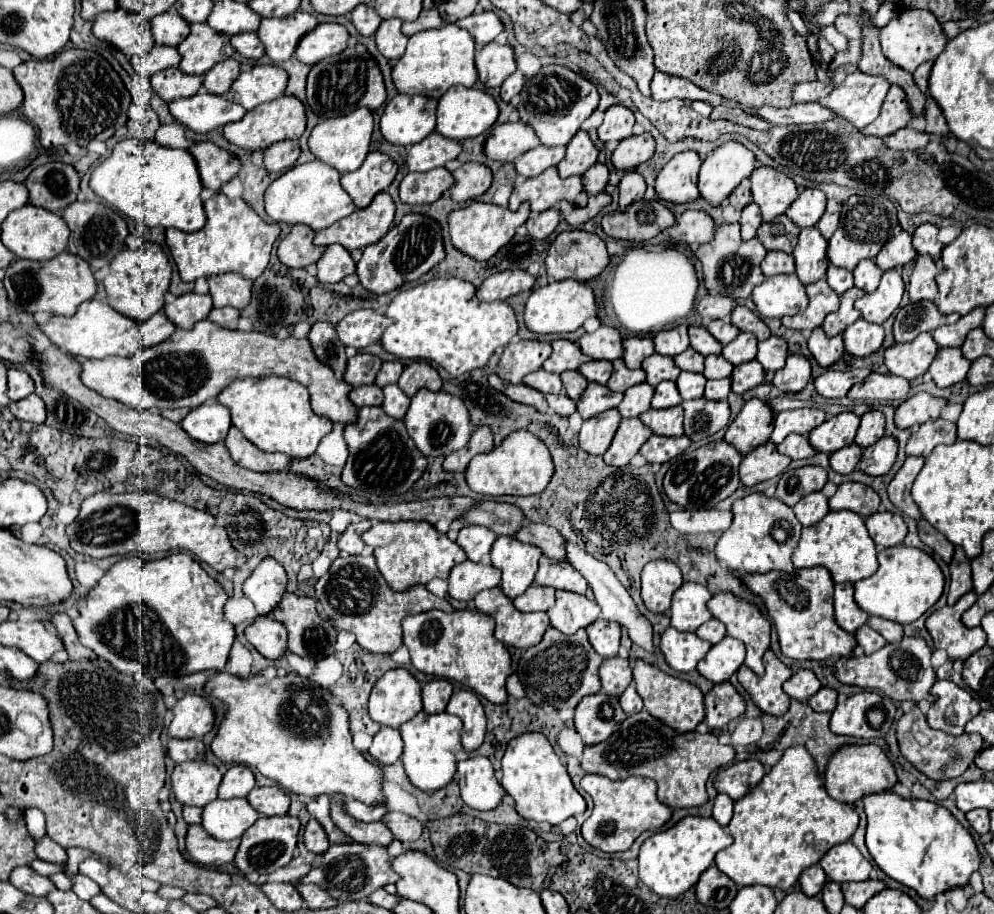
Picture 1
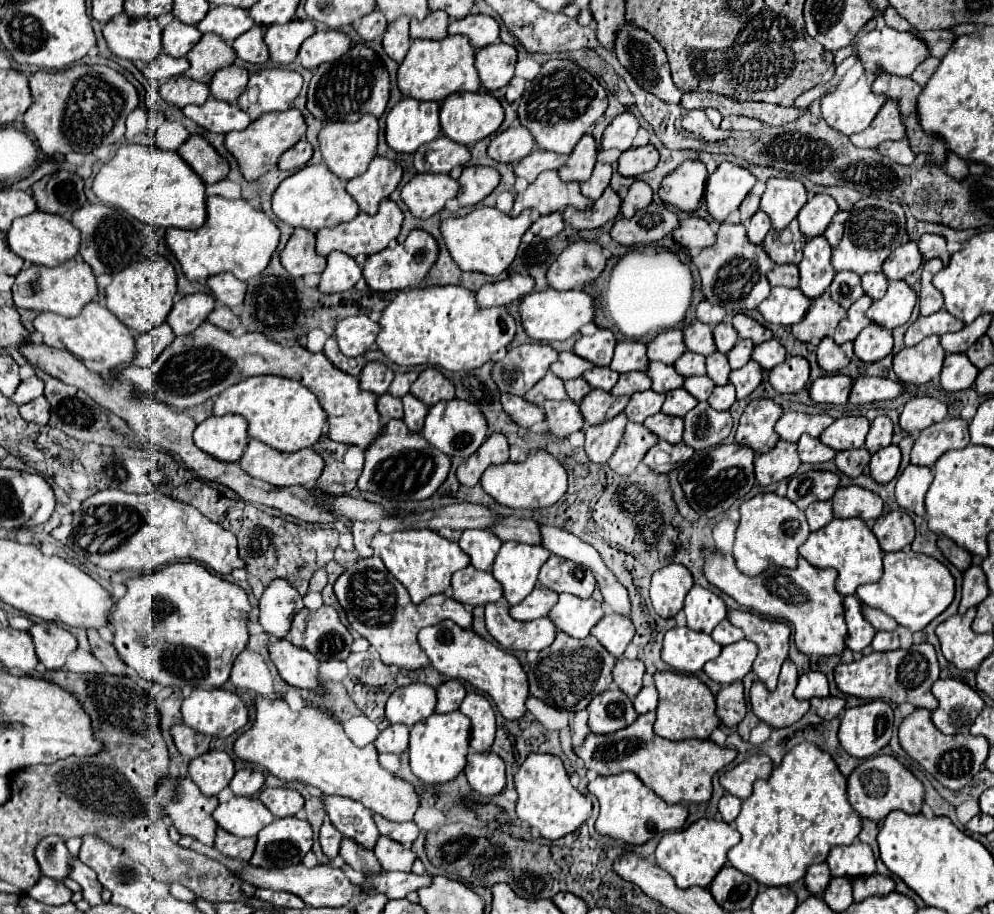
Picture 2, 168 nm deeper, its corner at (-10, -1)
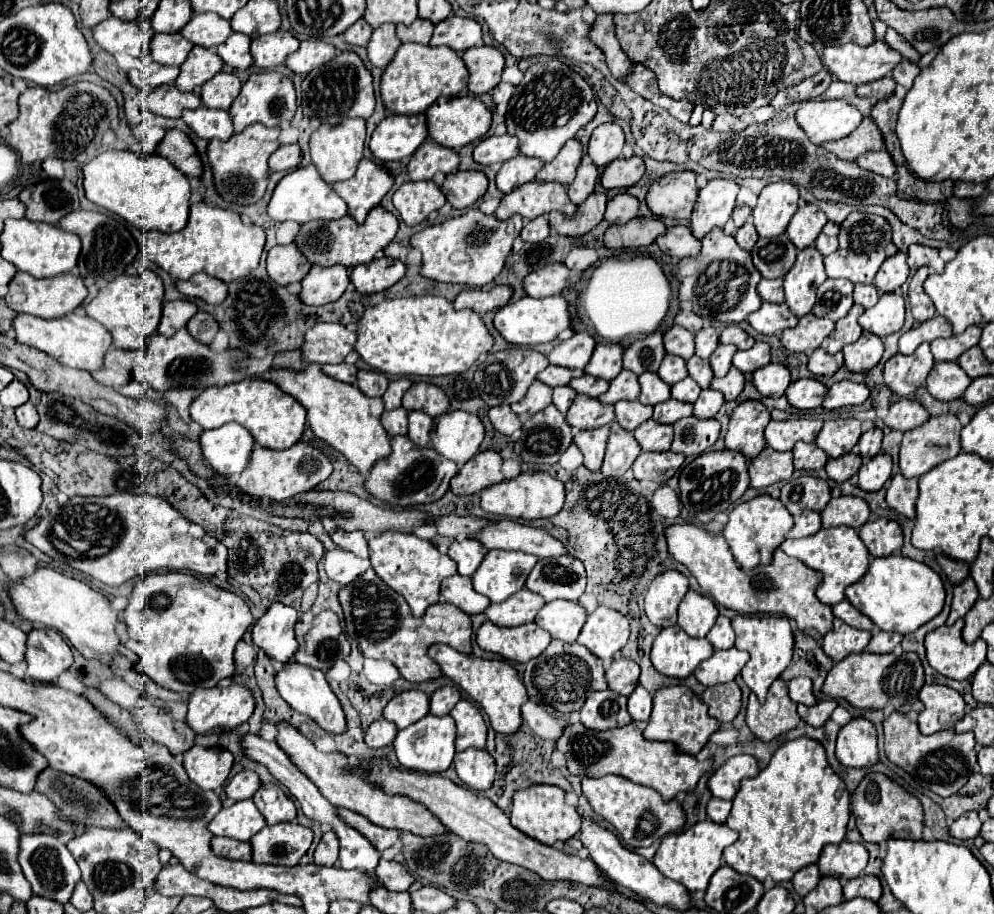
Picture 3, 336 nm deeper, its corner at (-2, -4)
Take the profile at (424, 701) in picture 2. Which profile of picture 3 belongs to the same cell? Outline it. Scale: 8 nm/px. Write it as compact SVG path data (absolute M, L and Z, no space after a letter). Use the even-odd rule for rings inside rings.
M407 690L391 698L383 710L383 718L397 724L397 728L407 728L421 716L429 714L429 696L421 690Z

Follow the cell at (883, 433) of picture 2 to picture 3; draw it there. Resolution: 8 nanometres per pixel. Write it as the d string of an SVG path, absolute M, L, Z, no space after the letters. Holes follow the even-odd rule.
M871 428L861 434L859 438L859 454L863 462L871 460L875 454L881 452L881 442L883 442L883 430L881 428Z

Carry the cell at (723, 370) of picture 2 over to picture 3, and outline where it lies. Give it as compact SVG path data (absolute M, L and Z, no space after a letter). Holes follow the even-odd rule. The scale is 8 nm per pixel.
M693 356L687 360L687 370L689 376L701 386L701 388L709 388L711 380L713 380L713 370L709 366L707 360L701 360L699 356Z

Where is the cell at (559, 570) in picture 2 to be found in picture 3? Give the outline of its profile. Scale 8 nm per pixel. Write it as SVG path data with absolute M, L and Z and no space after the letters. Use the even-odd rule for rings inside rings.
M575 556L539 560L525 584L531 592L549 600L579 600L585 592L585 568Z

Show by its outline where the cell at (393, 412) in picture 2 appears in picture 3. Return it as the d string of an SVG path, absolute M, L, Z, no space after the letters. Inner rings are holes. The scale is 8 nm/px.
M397 408L397 410L389 410L381 414L381 424L387 430L389 436L397 436L397 434L405 434L407 430L407 410L405 408Z

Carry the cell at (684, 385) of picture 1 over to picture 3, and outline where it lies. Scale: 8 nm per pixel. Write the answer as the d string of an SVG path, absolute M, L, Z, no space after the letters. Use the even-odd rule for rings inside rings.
M685 378L685 380L671 386L671 396L675 400L681 400L681 402L691 402L693 404L697 400L699 392L701 392L701 388L697 386L697 382L693 382L693 378Z

